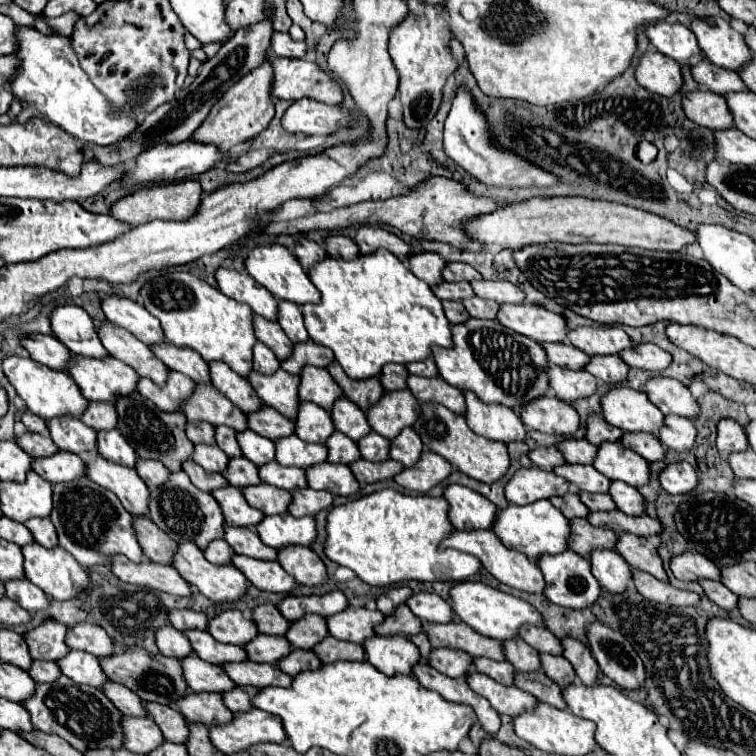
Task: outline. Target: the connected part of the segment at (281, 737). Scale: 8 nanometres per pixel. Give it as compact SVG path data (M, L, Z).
M252 709L248 713L234 713L234 721L228 725L210 727L210 741L224 755L234 755L258 743L284 743L286 731L280 717Z

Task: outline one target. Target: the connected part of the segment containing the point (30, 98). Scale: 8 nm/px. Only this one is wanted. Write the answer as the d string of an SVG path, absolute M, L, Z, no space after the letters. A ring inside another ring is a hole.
M16 27L14 35L14 57L18 59L18 65L14 67L14 75L8 81L8 89L16 99L34 105L40 113L48 115L50 123L62 127L66 133L78 137L84 143L110 145L134 133L138 125L136 119L108 115L110 103L92 85L82 67L78 67L78 59L70 49L68 37L44 35L34 27Z

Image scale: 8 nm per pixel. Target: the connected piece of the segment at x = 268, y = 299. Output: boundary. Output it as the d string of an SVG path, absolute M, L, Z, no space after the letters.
M218 269L216 281L224 295L250 305L256 315L262 315L268 321L278 319L278 299L272 293L266 293L266 289L262 289L262 285L258 285L248 273Z

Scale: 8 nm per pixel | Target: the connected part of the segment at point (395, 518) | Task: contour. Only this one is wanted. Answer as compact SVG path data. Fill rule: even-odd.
M394 489L352 499L328 513L326 555L374 587L402 581L466 581L480 571L482 563L462 551L438 549L440 541L454 531L448 511L450 505L444 497L404 495Z

